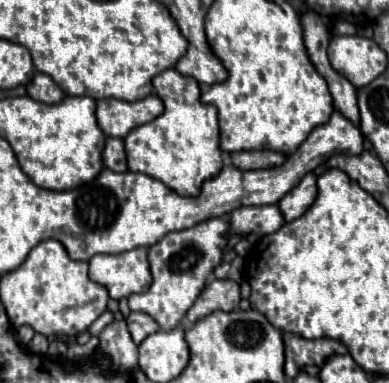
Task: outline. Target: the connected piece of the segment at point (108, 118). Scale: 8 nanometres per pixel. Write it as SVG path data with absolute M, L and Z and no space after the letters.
M155 94L137 102L125 102L117 98L97 100L97 120L105 136L125 138L133 128L155 120L161 112L163 102Z

